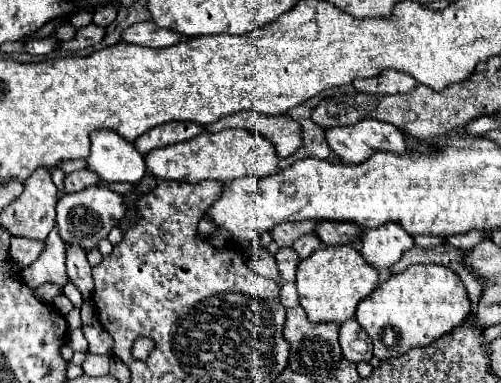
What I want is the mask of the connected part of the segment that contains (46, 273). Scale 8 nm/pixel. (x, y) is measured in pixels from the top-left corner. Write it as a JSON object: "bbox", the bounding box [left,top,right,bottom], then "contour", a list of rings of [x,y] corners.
{"bbox":[22,229,66,289],"contour":[[[52,229],[46,237],[46,249],[44,253],[26,269],[22,269],[22,279],[32,289],[44,285],[44,283],[66,283],[66,265],[64,265],[64,243],[58,237],[58,229]]]}

